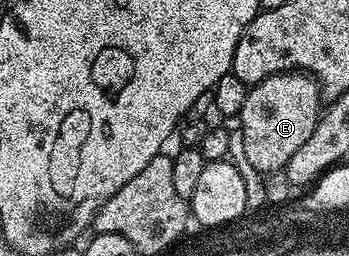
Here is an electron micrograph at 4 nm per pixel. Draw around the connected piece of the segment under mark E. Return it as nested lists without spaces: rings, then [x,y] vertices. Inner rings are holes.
[[[305,72],[273,74],[249,87],[244,108],[237,116],[249,163],[263,176],[285,171],[288,160],[312,136],[323,110],[322,88]]]

